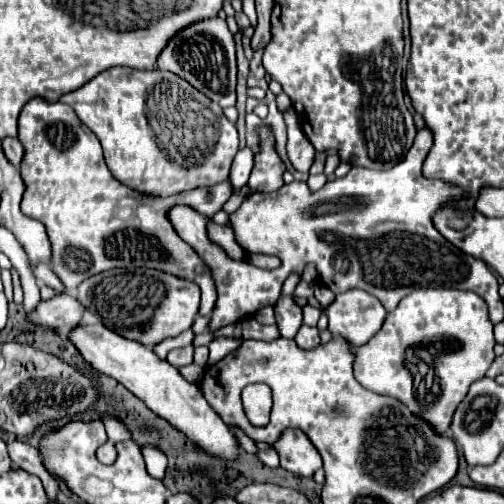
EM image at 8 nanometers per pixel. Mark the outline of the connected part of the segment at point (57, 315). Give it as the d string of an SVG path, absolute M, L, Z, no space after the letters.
M59 293L49 301L39 301L39 305L27 313L27 321L45 329L75 327L81 321L83 311L83 305L73 295Z

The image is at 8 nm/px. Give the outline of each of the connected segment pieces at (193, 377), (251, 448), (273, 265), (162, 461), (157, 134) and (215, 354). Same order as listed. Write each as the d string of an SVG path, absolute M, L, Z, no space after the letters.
M191 363L191 365L187 365L187 367L181 367L179 371L181 371L181 375L183 375L187 381L191 381L191 383L199 383L201 377L203 377L203 369L197 367L195 363Z
M233 429L233 433L237 435L237 439L239 439L239 443L241 443L241 449L243 451L247 451L247 453L253 453L253 455L257 455L259 453L259 449L257 449L257 445L245 435L245 433L241 433L239 429Z
M253 253L253 255L247 257L247 261L255 267L261 267L261 269L277 269L281 265L281 261L277 257L263 255L263 253Z
M151 443L143 445L143 447L141 447L141 453L143 453L145 465L147 465L147 473L149 473L153 479L163 481L165 471L167 471L167 457L165 457L165 453L163 453L159 447L151 445Z
M111 67L101 71L81 89L63 95L59 101L71 105L77 117L97 135L113 177L137 191L167 197L185 189L215 185L229 177L229 169L239 147L235 125L227 121L221 107L213 105L203 93L175 73L163 71L161 79L159 69L141 71L131 67Z
M217 337L209 343L209 361L207 365L213 365L217 363L219 359L223 359L225 355L233 353L239 345L241 345L241 337Z

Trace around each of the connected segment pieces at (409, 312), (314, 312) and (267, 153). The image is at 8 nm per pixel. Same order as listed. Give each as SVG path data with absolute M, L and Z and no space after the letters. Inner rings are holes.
M421 289L407 295L395 311L387 313L385 323L375 337L353 349L353 373L363 387L399 399L399 403L403 403L413 415L427 419L439 435L445 435L457 405L469 391L469 385L485 377L493 363L493 347L493 323L487 315L487 303L479 295L459 289ZM437 343L445 349L433 359L433 379L415 379L405 367L405 353L421 347L429 349Z
M308 304L305 305L303 307L303 324L316 326L321 314L322 312L320 309Z
M263 125L263 127L257 127L257 135L259 135L259 153L255 153L255 159L253 159L255 165L249 177L249 187L251 191L271 193L283 185L285 163L277 155L273 131L267 125Z

